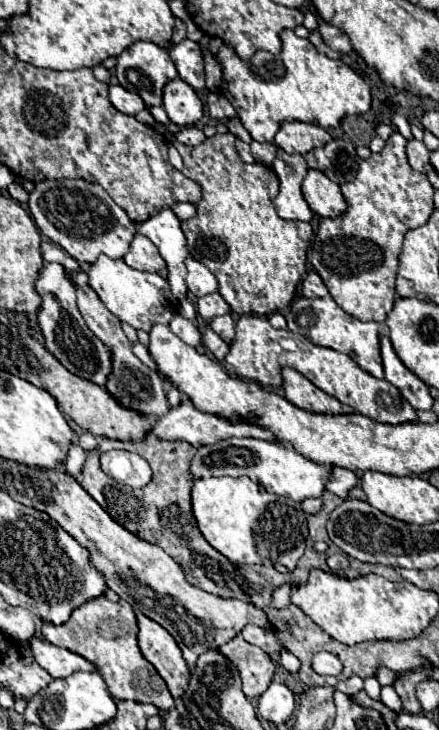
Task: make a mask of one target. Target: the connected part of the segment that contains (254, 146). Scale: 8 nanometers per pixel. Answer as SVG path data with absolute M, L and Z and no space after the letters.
M251 143L251 153L257 161L265 163L265 165L273 165L275 157L277 157L277 145L275 143Z

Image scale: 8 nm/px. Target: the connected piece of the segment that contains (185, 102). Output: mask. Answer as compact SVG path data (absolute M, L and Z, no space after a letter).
M173 79L165 85L163 107L169 115L169 119L181 127L195 125L203 117L201 99L183 79Z

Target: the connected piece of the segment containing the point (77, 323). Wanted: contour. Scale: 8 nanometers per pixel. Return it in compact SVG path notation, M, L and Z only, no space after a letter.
M47 263L37 281L37 293L43 299L39 309L39 327L45 337L45 347L67 367L73 375L93 381L97 385L107 385L107 377L111 375L111 347L103 345L95 333L85 325L77 303L75 303L75 289L71 281L63 275L63 267L59 263Z

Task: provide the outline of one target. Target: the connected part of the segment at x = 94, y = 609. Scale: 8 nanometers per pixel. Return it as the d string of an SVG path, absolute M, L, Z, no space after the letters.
M107 597L85 601L79 609L71 613L67 623L63 625L43 623L43 637L57 647L65 647L93 661L99 667L101 677L105 679L109 693L115 699L153 703L163 711L169 711L173 707L173 697L165 681L159 677L157 669L143 657L143 653L137 647L137 621L129 605L109 601Z

